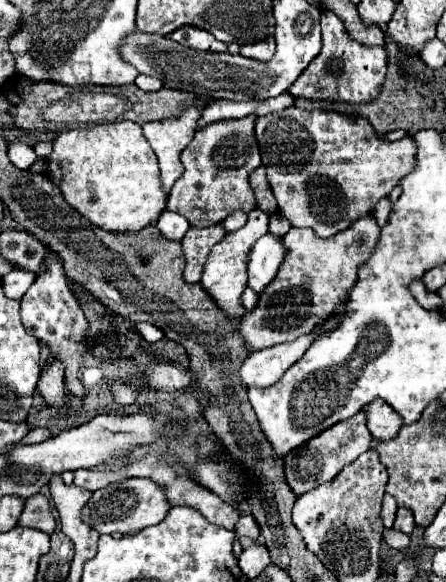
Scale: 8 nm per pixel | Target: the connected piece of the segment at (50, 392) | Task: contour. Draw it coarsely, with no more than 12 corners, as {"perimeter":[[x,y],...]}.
{"perimeter":[[54,357],[36,389],[54,409],[64,405],[64,363]]}

